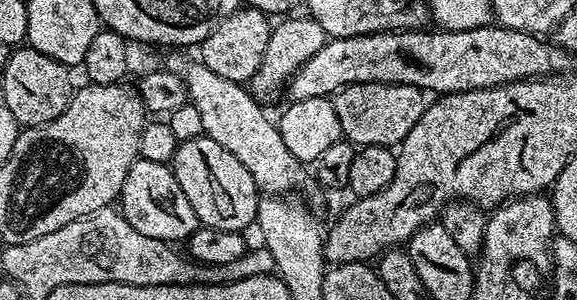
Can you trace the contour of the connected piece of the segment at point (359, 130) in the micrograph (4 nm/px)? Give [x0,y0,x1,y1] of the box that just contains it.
[334,83,426,147]

